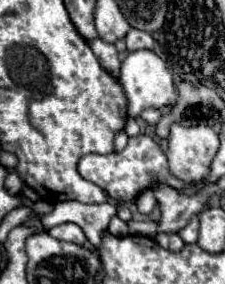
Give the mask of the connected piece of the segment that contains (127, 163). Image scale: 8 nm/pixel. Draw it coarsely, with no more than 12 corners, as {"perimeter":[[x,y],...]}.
{"perimeter":[[149,135],[123,151],[85,155],[79,173],[113,183],[115,199],[135,199],[153,179],[175,189],[167,157]]}

